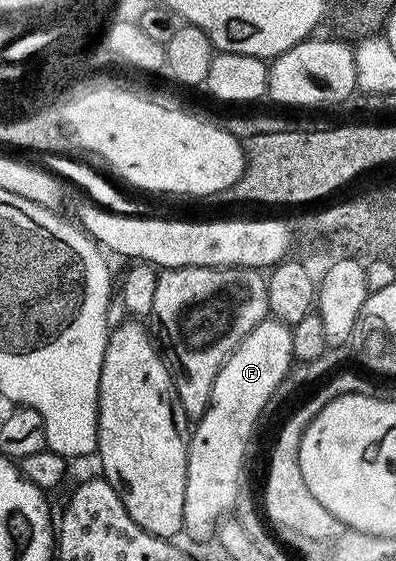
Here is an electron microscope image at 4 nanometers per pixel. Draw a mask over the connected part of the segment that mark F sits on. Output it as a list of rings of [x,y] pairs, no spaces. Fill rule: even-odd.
[[[267,318],[243,338],[240,346],[224,362],[220,374],[216,374],[210,405],[206,407],[202,419],[193,425],[194,433],[189,433],[188,436],[187,485],[184,488],[182,527],[185,535],[190,535],[194,540],[213,541],[222,516],[231,511],[238,500],[238,490],[244,484],[242,463],[246,460],[246,447],[250,444],[250,435],[253,434],[266,403],[275,399],[277,387],[295,363],[293,336],[293,331],[286,324],[275,318]]]

